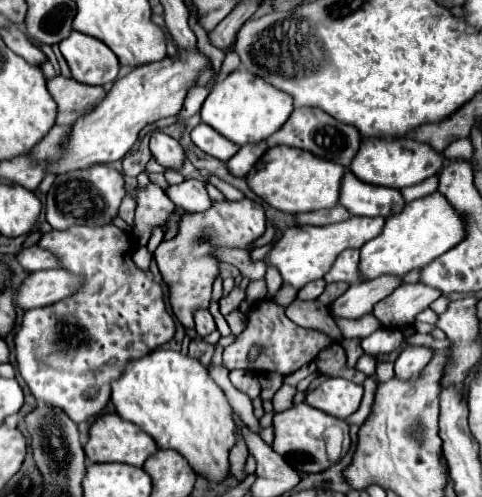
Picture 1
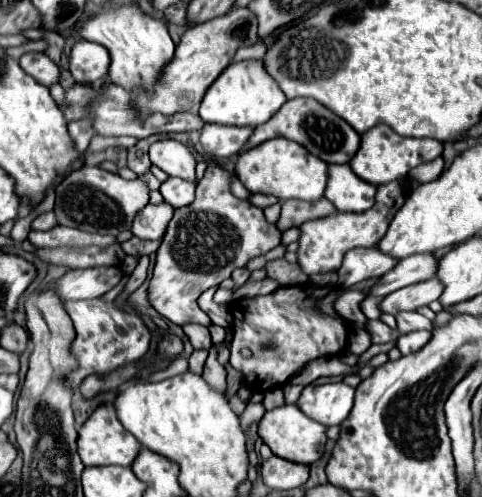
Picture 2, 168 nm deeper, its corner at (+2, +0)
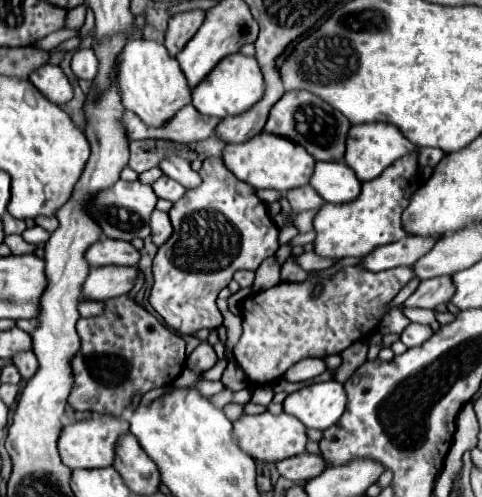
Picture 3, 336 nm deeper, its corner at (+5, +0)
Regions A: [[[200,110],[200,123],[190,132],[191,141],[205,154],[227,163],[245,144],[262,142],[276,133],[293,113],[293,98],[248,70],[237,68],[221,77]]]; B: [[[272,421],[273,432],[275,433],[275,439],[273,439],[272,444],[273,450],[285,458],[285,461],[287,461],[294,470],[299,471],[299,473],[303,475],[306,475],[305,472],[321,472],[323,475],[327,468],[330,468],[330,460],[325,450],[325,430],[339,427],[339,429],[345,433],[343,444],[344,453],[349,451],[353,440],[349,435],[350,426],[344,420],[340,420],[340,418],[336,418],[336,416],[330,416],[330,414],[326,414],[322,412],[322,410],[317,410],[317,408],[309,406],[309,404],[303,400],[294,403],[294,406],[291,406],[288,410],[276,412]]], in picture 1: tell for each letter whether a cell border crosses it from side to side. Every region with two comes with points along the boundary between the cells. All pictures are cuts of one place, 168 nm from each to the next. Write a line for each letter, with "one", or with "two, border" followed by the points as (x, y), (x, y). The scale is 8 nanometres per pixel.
A: two, border (200, 121), (208, 123), (240, 146)
B: one

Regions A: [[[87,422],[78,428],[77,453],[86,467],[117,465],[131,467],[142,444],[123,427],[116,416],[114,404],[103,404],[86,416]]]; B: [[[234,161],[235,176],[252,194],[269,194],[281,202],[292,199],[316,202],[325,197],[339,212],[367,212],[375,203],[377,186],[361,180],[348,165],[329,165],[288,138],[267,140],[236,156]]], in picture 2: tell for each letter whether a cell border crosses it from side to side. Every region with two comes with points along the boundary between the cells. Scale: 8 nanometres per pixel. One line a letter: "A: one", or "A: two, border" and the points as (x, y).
A: one
B: two, border (330, 165), (328, 167), (328, 178), (324, 196)

